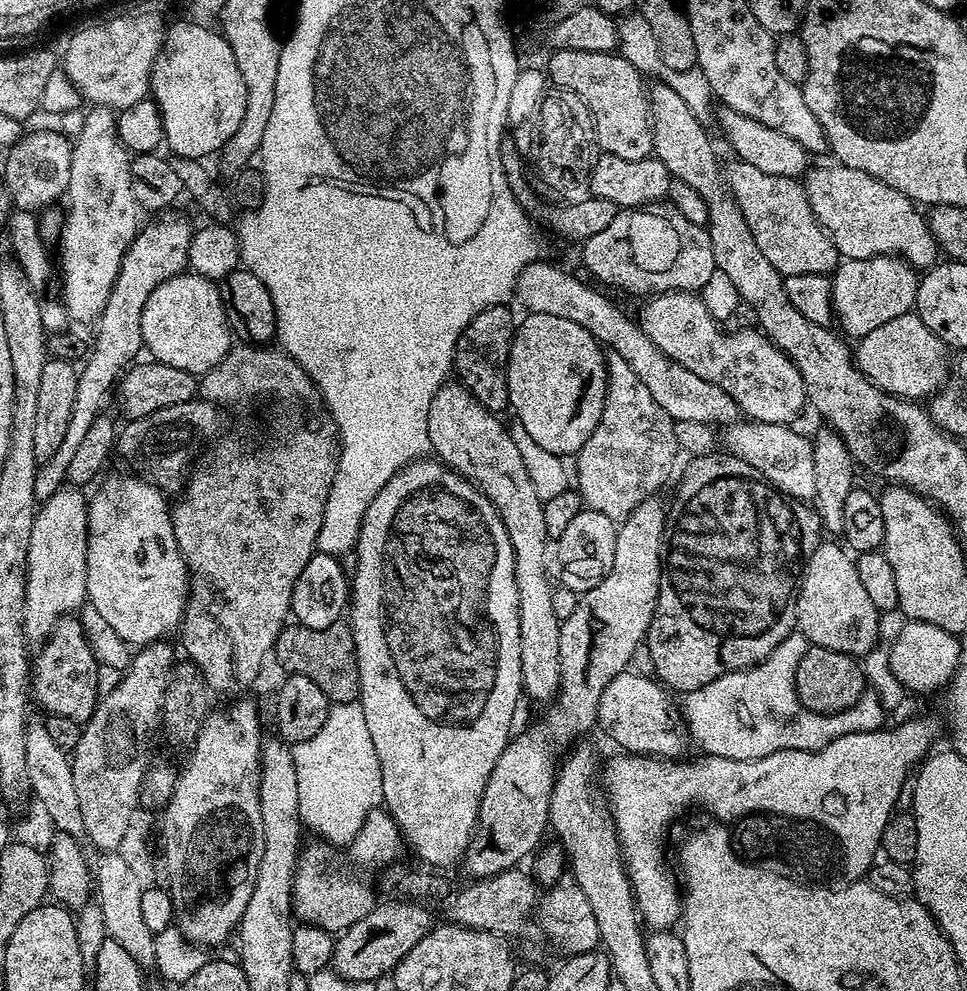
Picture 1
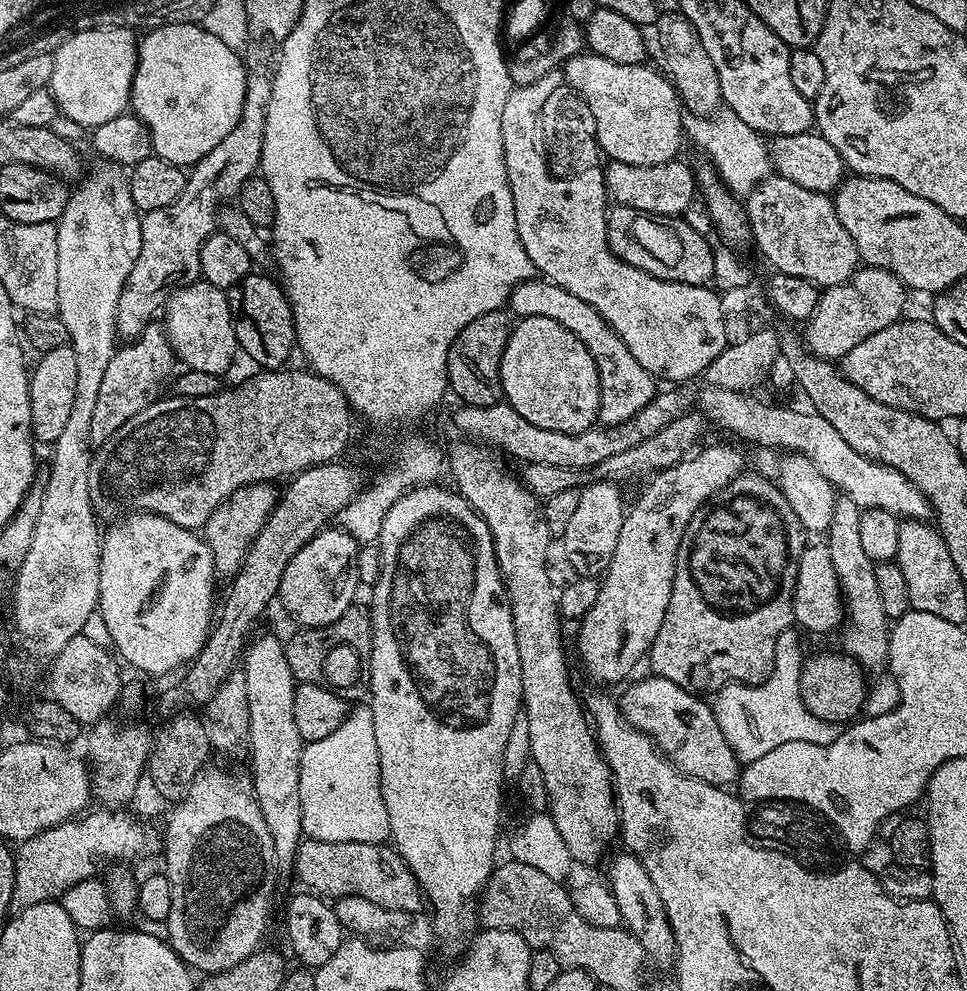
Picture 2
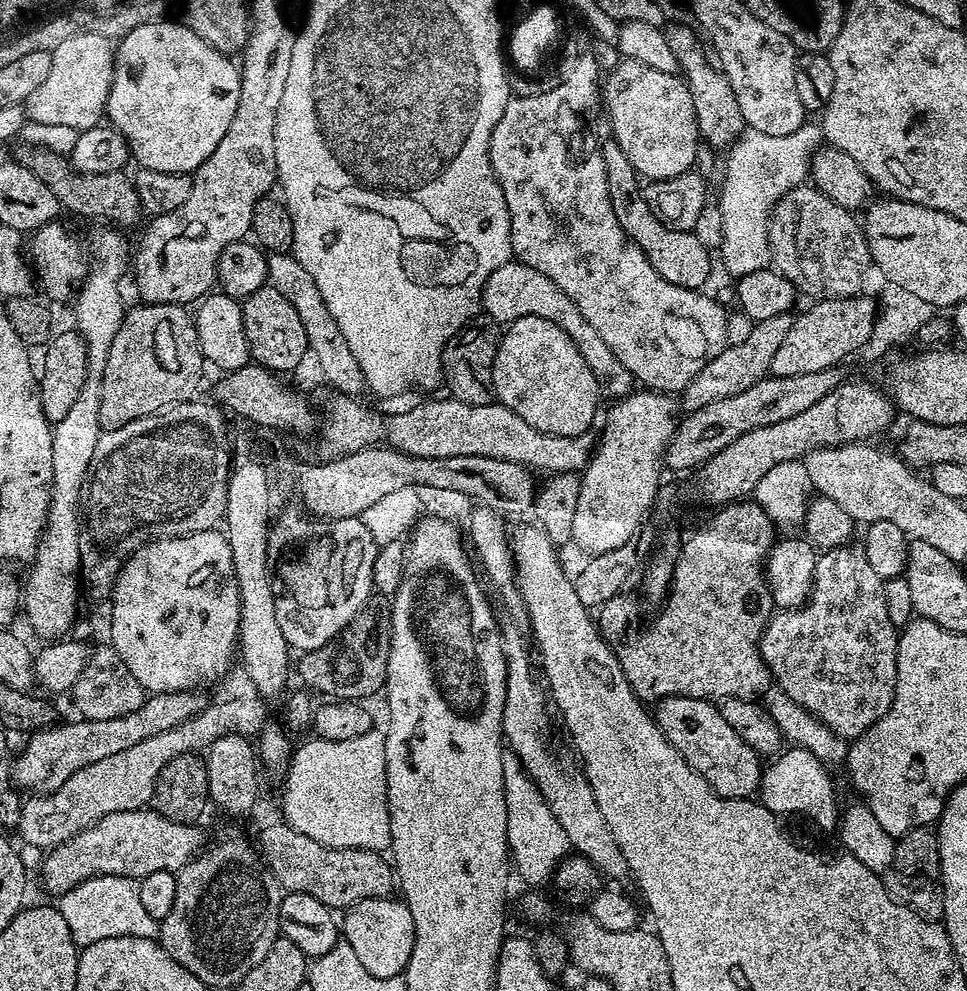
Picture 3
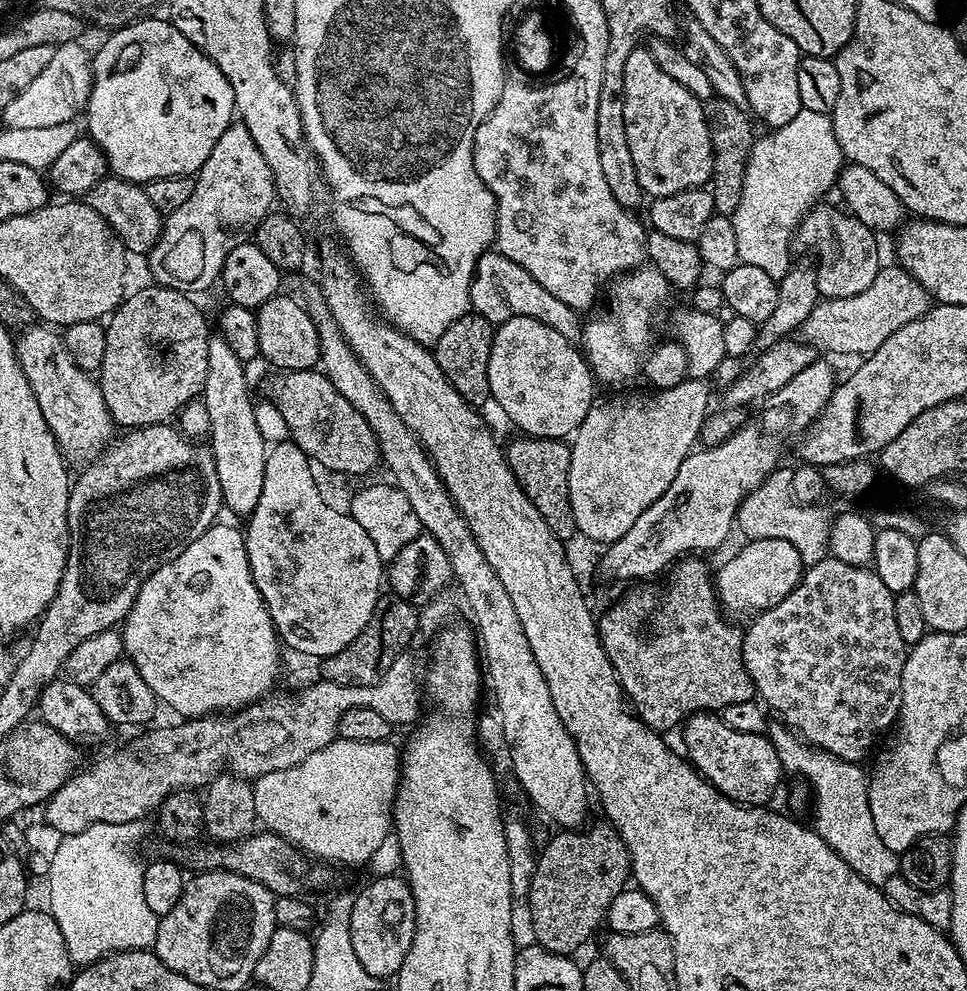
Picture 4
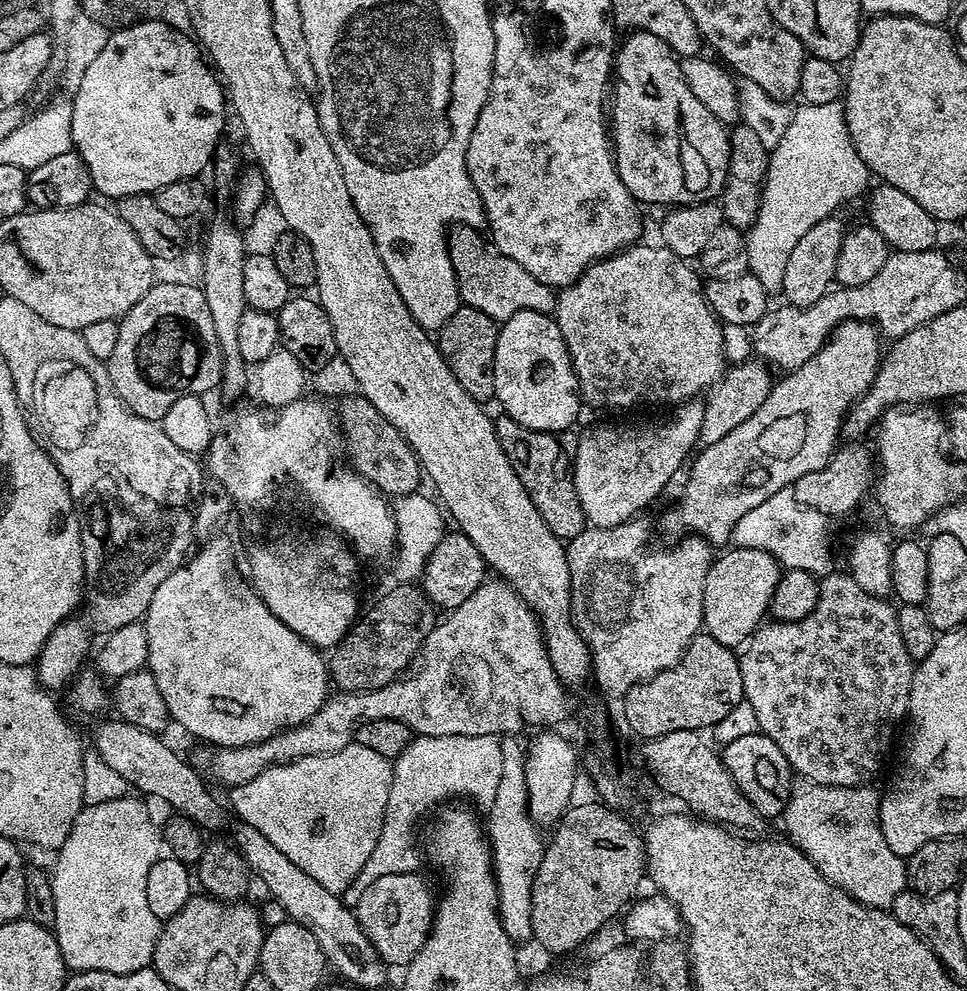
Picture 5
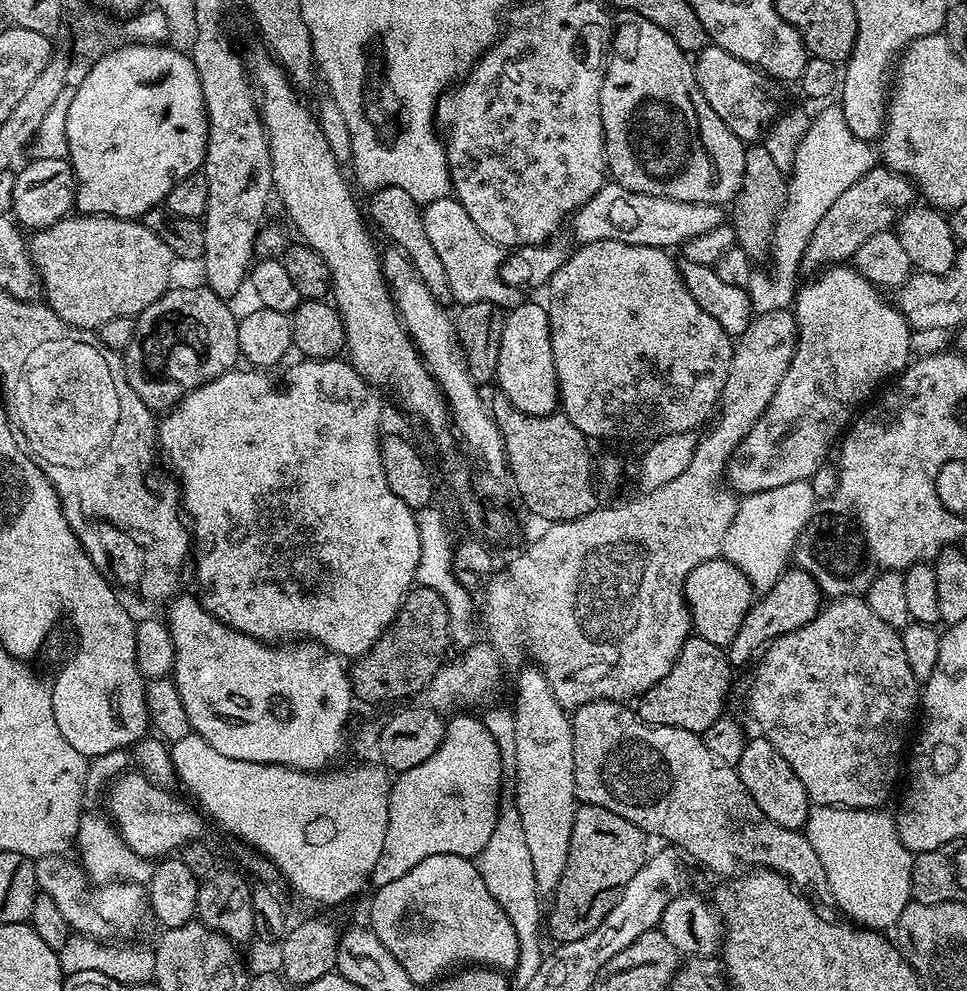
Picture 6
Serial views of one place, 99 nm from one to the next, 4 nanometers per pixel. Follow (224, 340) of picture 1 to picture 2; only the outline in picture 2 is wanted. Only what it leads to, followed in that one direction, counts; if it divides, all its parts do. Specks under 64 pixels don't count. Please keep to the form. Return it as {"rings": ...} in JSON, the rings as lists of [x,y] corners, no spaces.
{"rings":[[[203,282],[186,284],[169,295],[163,316],[162,327],[168,334],[168,341],[172,343],[172,351],[175,352],[177,361],[185,369],[218,377],[225,375],[224,371],[231,366],[232,359],[238,356],[232,325],[232,305],[225,289]]]}

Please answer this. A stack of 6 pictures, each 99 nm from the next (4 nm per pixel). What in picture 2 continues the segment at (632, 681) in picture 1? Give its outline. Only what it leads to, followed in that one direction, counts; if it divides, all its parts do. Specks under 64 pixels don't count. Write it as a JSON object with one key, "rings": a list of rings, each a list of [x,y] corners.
{"rings":[[[648,674],[645,680],[631,684],[627,685],[624,697],[618,700],[624,719],[631,728],[649,736],[678,771],[713,784],[715,788],[728,788],[739,781],[742,761],[722,738],[712,704],[704,701],[707,699],[655,674]]]}

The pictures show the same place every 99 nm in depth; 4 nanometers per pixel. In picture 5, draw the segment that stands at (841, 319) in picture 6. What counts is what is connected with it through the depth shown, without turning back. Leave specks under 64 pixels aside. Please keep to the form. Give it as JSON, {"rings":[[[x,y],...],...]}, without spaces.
{"rings":[[[848,320],[845,324],[837,324],[822,350],[818,350],[814,358],[802,362],[802,366],[794,371],[781,375],[773,383],[766,402],[762,402],[762,406],[758,406],[758,410],[754,410],[754,414],[750,414],[742,426],[730,430],[730,434],[726,434],[726,438],[721,438],[719,442],[703,445],[695,453],[691,461],[692,469],[691,464],[687,469],[688,481],[684,484],[684,493],[680,501],[661,518],[661,526],[672,538],[691,534],[701,536],[713,546],[727,545],[742,514],[766,502],[770,494],[791,488],[798,482],[798,478],[802,478],[802,474],[822,470],[838,447],[836,439],[841,439],[844,415],[866,394],[866,390],[870,390],[876,371],[880,369],[882,347],[879,339],[877,325],[867,320]]]}

